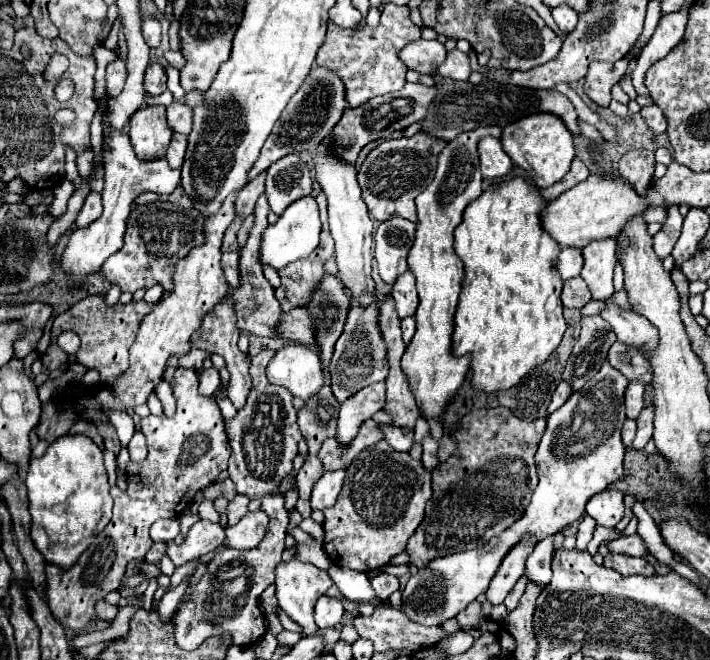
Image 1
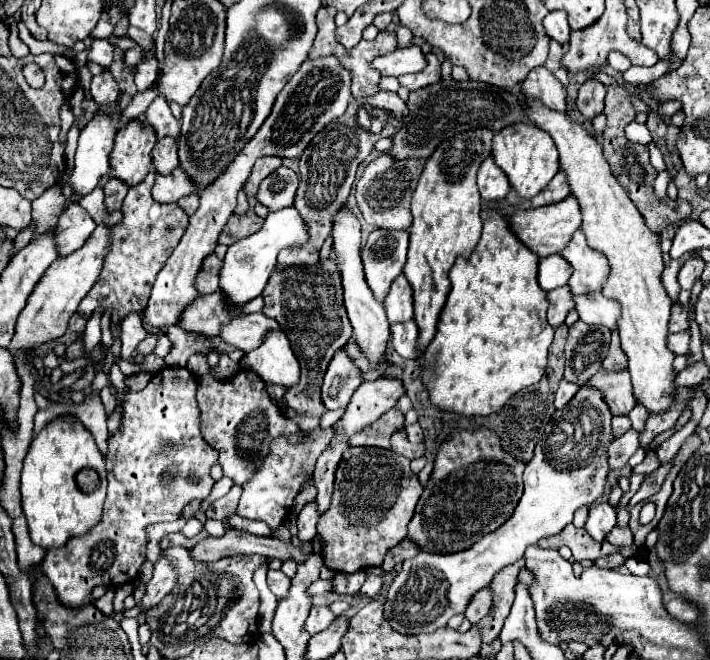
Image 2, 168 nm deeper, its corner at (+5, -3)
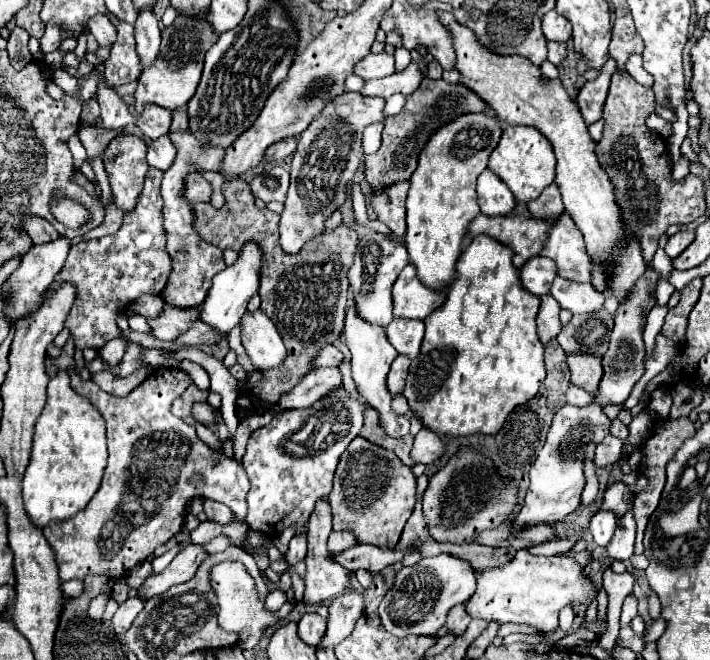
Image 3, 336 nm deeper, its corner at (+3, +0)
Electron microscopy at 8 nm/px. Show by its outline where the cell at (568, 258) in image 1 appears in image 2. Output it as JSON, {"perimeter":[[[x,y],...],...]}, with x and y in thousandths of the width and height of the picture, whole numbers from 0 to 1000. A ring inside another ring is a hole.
{"perimeter":[[[775,386],[761,392],[758,398],[758,432],[766,441],[777,441],[783,435],[797,432],[800,417],[806,417],[806,408],[800,405],[800,398],[794,398],[794,392],[789,392],[789,386]]]}

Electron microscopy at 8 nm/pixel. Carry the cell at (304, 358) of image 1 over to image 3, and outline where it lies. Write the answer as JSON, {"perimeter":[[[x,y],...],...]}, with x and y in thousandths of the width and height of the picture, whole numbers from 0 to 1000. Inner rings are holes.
{"perimeter":[[[369,470],[358,476],[346,473],[341,479],[341,491],[341,524],[361,561],[392,558],[392,552],[403,545],[403,524],[392,497],[377,485]]]}

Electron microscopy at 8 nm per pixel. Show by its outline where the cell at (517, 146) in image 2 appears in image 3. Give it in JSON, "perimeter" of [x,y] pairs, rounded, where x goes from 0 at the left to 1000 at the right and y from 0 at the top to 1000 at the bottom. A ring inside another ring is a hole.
{"perimeter":[[[715,191],[710,194],[701,221],[690,233],[687,255],[713,276],[727,303],[746,306],[758,300],[761,291],[780,276],[780,224],[775,224],[775,212],[769,212],[769,206],[763,206],[763,200],[758,200],[755,194]]]}

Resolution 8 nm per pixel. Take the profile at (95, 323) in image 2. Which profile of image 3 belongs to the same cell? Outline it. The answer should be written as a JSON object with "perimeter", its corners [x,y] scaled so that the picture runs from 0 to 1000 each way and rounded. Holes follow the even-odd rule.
{"perimeter":[[[82,561],[68,579],[68,606],[51,636],[45,688],[31,724],[31,755],[42,791],[62,800],[121,770],[141,739],[149,694],[149,652],[141,624],[99,588],[99,561]]]}

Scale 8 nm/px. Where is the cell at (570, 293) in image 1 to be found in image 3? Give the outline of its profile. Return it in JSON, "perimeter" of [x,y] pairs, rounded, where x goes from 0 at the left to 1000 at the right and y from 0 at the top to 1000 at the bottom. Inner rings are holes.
{"perimeter":[[[769,445],[763,448],[763,461],[761,461],[761,473],[755,479],[755,491],[758,491],[758,509],[763,515],[763,521],[769,521],[772,515],[777,515],[780,509],[786,509],[792,491],[789,491],[789,482],[786,482],[786,458]]]}

